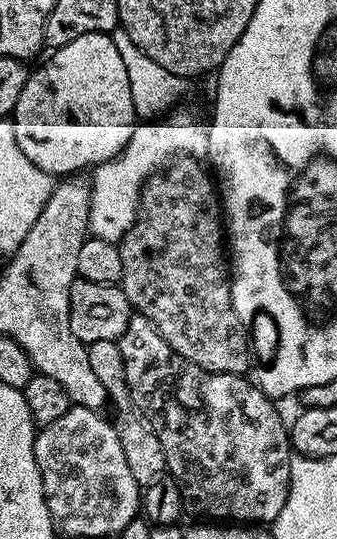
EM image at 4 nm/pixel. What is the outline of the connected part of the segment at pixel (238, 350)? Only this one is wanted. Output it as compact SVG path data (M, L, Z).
M190 156L179 157L177 160L171 161L165 168L151 174L143 182L138 196L138 217L135 218L132 228L128 228L128 232L123 236L118 246L120 256L124 260L124 272L122 273L120 285L124 296L128 296L131 311L143 314L160 332L160 336L164 336L164 340L168 340L168 344L172 349L180 356L184 356L184 360L192 360L192 364L217 374L240 374L246 376L252 370L252 338L248 333L248 327L240 320L230 295L230 279L232 274L228 269L228 250L224 245L224 207L220 201L219 187L212 177L211 171L205 165L202 167L198 162L201 161L195 160Z

